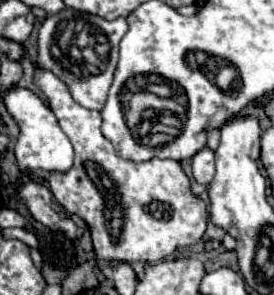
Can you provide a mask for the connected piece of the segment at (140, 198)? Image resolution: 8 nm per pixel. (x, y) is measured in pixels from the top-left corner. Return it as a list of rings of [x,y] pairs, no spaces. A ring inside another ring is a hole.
[[[35,66],[33,70],[35,86],[47,96],[51,110],[55,112],[59,126],[71,140],[75,148],[73,168],[67,172],[51,172],[49,188],[55,200],[69,212],[83,218],[93,236],[93,248],[99,260],[105,262],[159,262],[169,258],[177,248],[197,244],[209,222],[209,206],[191,192],[191,180],[183,172],[183,166],[177,160],[159,160],[151,158],[147,162],[133,162],[121,158],[113,144],[101,134],[101,112],[87,110],[77,104],[69,92],[69,86],[57,78],[51,70]]]

